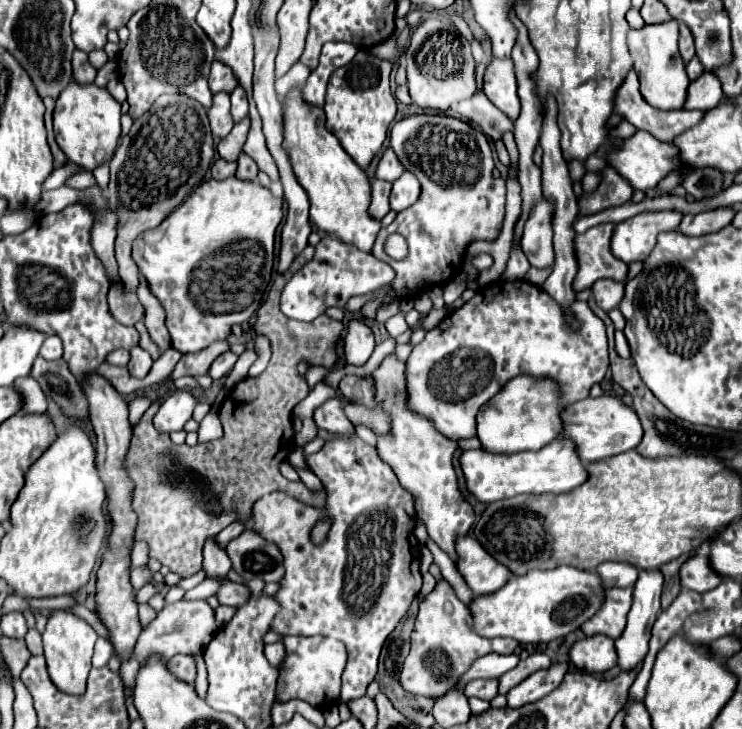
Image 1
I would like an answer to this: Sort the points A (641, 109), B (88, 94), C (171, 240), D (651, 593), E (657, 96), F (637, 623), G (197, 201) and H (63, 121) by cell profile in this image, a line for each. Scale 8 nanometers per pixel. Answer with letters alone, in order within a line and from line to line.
A
B H
C G
D F
E

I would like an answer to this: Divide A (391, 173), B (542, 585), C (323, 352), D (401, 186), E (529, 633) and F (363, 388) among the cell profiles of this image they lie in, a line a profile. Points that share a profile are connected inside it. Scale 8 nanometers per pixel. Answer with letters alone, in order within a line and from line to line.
A
B E
C
D
F

